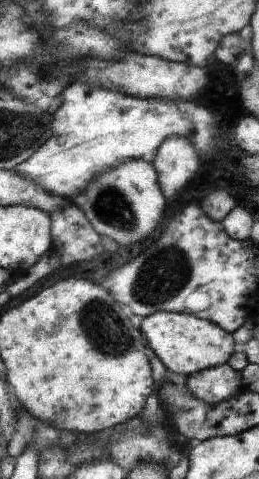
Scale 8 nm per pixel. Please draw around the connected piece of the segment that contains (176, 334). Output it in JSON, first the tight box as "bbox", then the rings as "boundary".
{"bbox":[140,311,238,377],"boundary":[[[160,311],[151,314],[142,321],[140,331],[148,341],[148,349],[158,355],[167,369],[187,377],[204,369],[227,365],[238,349],[233,334],[209,320],[186,313]]]}

